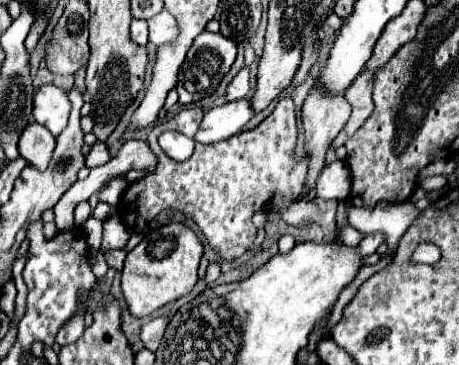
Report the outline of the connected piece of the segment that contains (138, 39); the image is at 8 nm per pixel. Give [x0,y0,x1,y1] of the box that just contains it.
[130,20,148,46]

